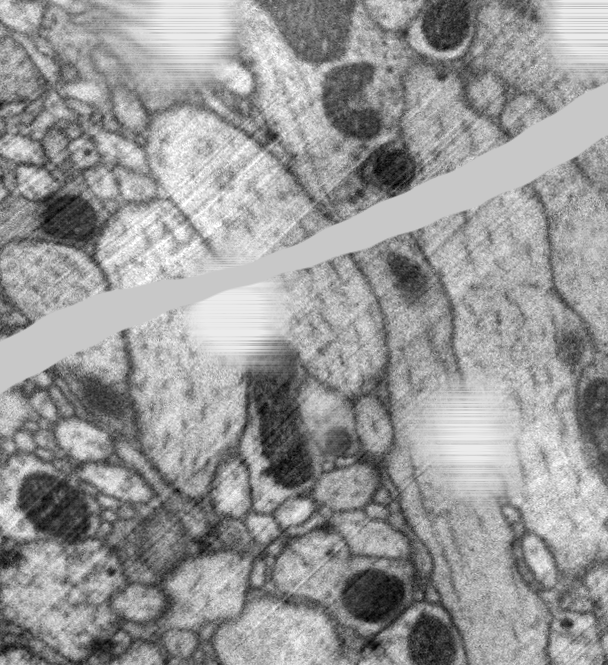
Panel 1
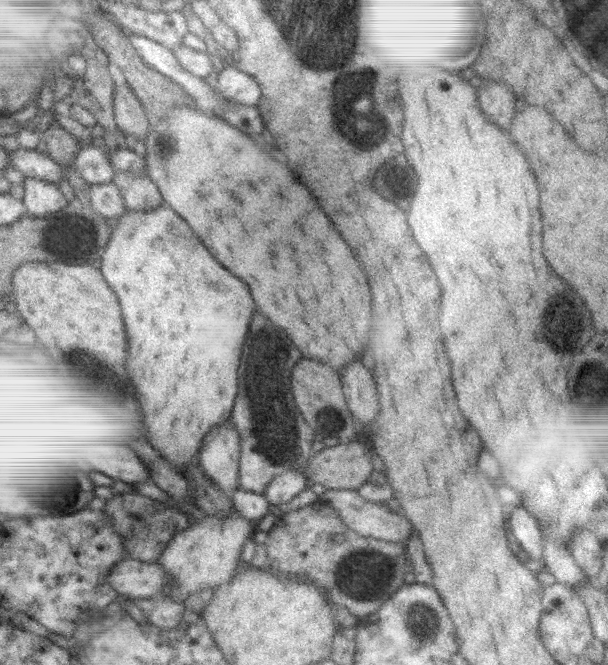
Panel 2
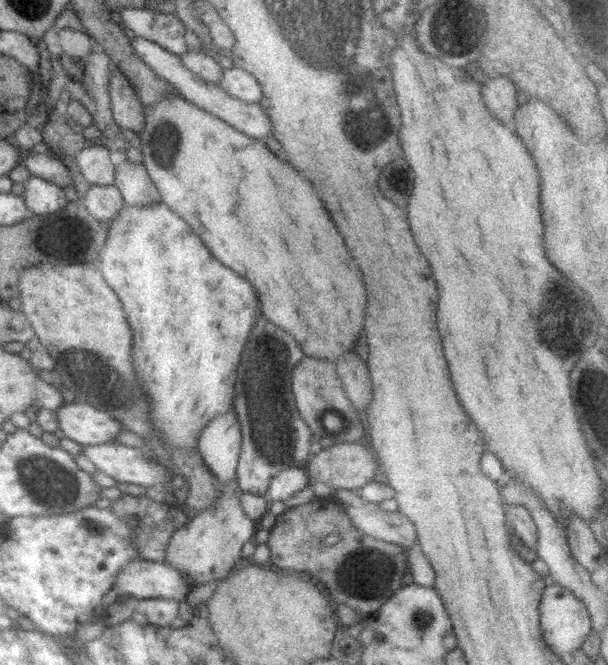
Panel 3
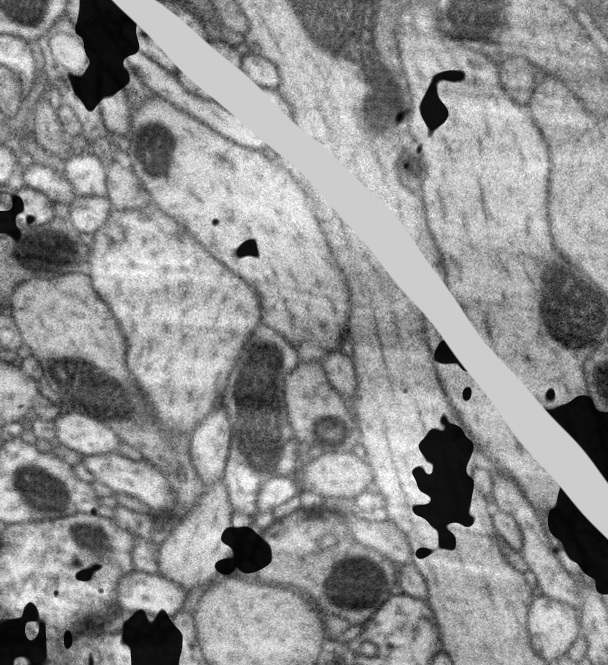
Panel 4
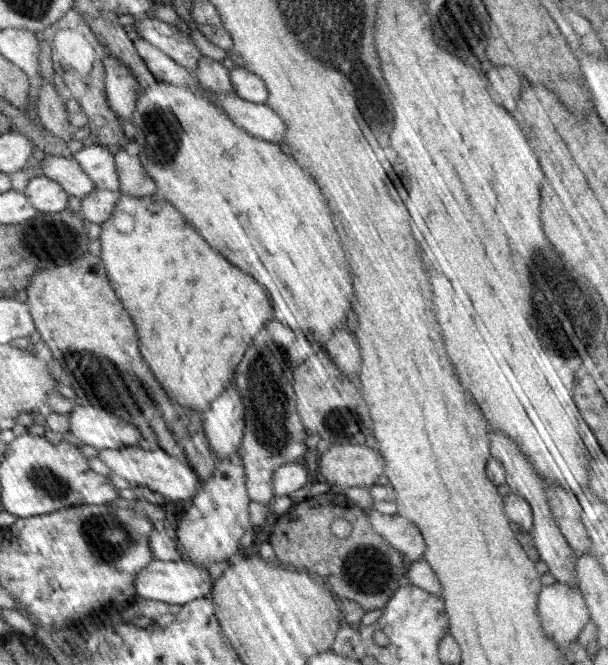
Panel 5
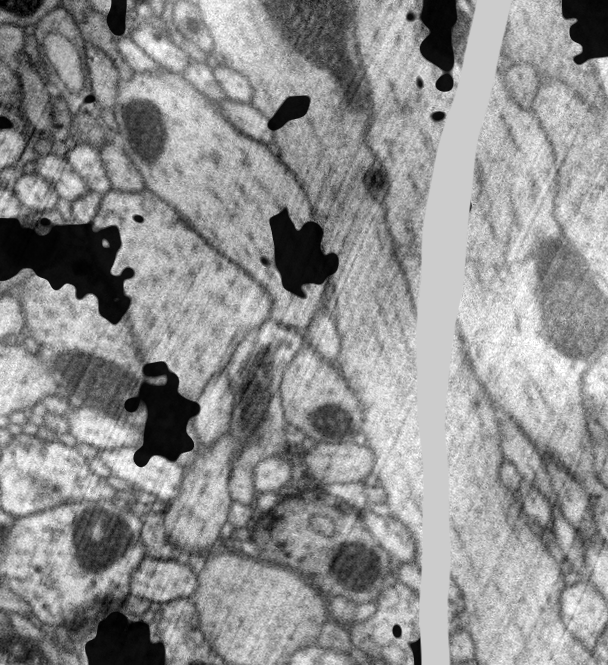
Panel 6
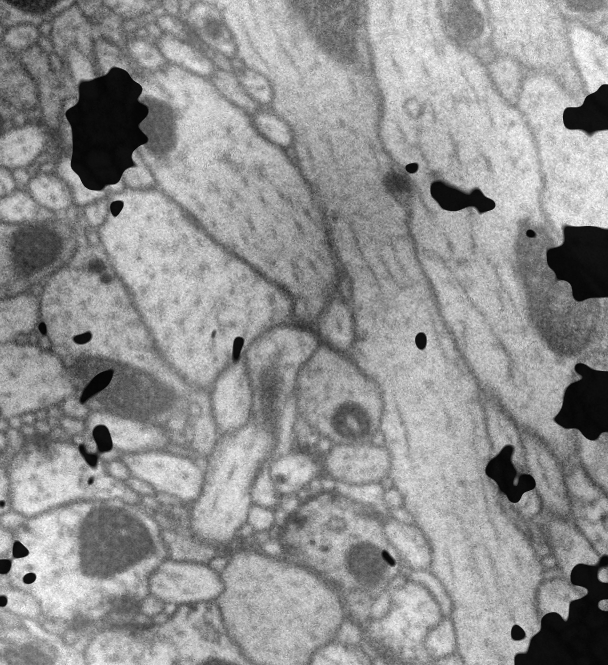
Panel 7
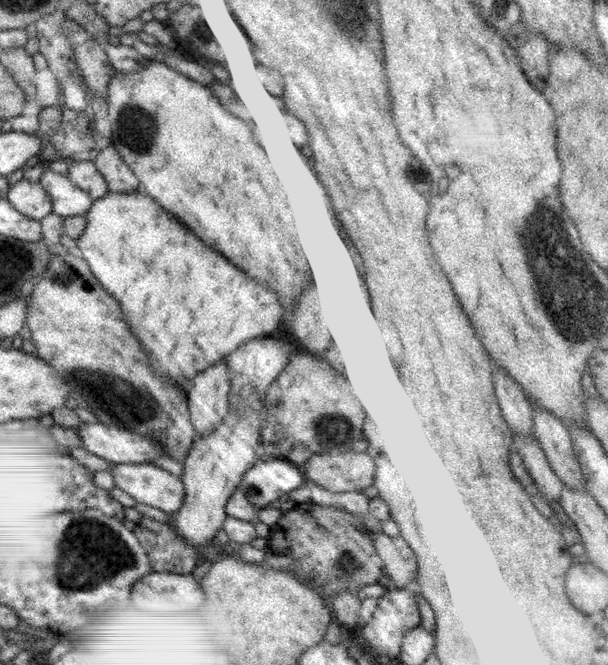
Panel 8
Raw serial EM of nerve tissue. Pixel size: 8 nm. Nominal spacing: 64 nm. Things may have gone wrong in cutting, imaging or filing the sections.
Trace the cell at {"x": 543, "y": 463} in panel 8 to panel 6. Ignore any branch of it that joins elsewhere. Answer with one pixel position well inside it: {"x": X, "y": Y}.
{"x": 536, "y": 508}

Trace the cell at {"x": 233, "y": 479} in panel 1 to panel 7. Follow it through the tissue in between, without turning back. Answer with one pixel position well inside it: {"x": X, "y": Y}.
{"x": 231, "y": 397}

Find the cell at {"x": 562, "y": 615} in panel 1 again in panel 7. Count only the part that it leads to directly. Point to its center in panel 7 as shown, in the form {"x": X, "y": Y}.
{"x": 561, "y": 607}

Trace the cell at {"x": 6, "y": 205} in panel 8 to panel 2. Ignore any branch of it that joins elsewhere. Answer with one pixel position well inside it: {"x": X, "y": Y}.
{"x": 0, "y": 209}

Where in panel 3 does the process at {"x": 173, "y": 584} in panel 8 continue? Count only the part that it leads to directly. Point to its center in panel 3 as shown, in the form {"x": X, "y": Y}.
{"x": 143, "y": 580}

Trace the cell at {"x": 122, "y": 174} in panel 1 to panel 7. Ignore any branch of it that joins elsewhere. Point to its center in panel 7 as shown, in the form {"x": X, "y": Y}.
{"x": 135, "y": 172}

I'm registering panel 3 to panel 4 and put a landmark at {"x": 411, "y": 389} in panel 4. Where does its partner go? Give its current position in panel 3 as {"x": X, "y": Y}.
{"x": 421, "y": 380}

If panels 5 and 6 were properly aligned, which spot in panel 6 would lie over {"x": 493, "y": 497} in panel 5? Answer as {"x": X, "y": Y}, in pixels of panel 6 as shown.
{"x": 507, "y": 499}

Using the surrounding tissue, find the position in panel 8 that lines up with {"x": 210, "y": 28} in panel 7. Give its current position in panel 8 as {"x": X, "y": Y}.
{"x": 201, "y": 32}

